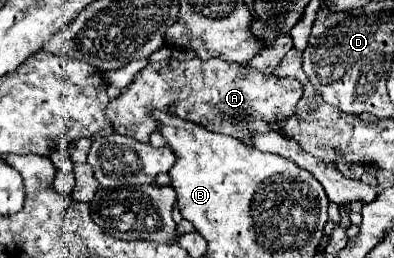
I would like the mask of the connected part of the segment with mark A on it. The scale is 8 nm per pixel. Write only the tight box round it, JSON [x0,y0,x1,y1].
[105,57,303,143]

